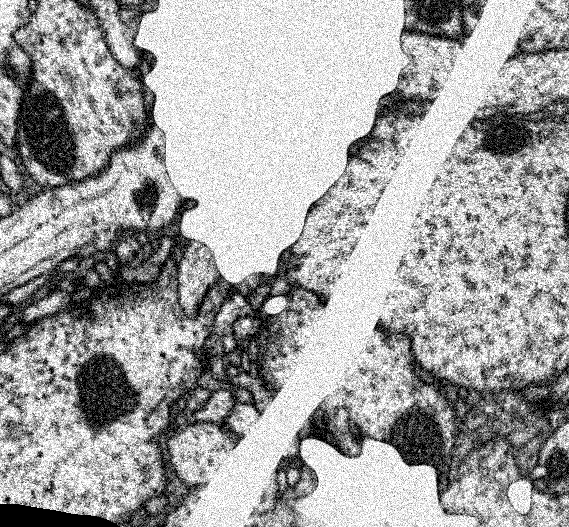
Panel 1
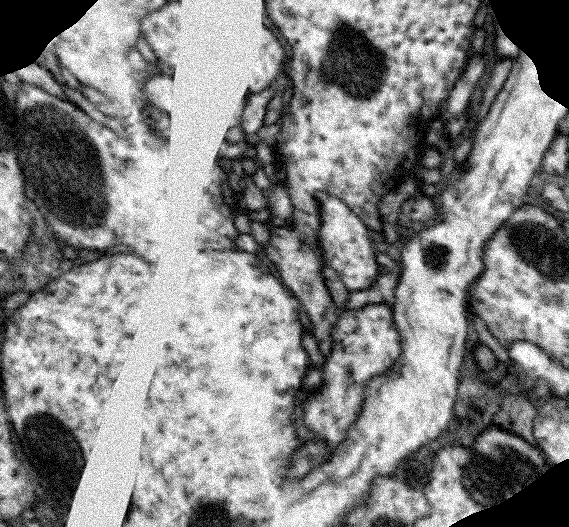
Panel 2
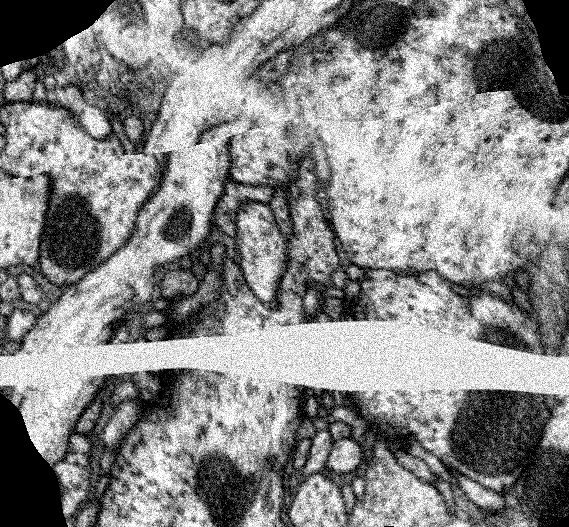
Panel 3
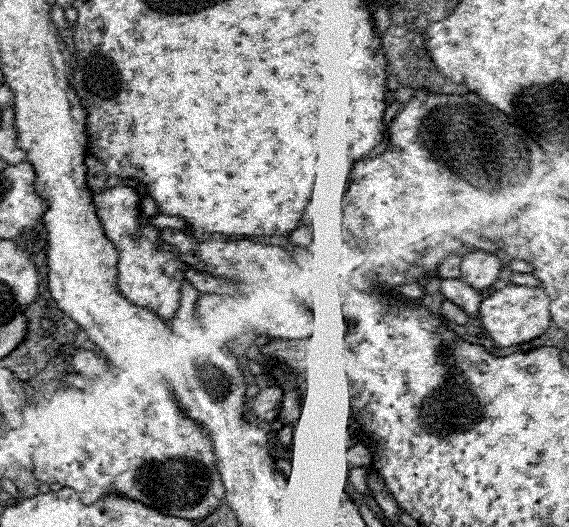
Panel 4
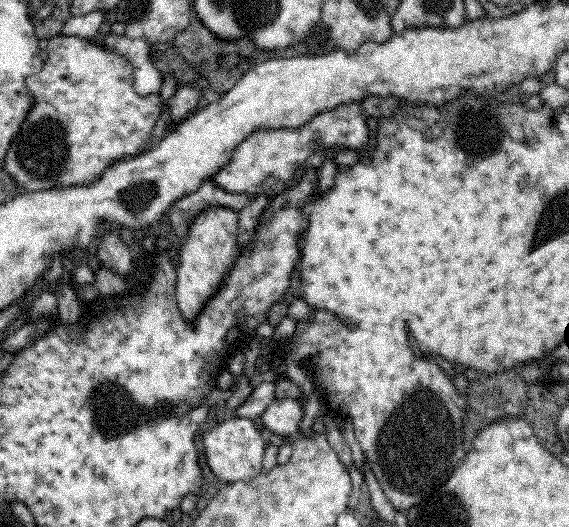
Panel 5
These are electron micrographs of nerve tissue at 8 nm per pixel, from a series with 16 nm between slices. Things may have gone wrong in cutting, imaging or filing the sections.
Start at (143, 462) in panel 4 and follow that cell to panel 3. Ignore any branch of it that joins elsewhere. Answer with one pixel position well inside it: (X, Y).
(101, 179)

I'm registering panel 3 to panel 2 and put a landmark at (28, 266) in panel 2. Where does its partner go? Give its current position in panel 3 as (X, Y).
(564, 286)

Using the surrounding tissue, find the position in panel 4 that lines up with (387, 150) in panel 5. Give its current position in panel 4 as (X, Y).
(134, 169)

